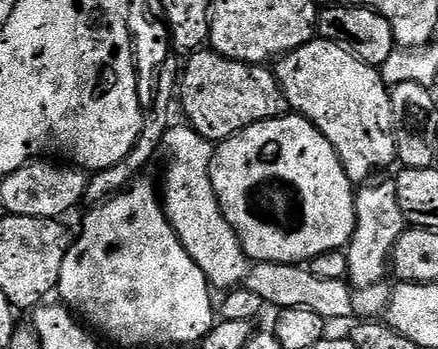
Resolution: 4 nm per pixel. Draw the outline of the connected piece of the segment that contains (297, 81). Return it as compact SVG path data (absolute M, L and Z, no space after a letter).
M315 38L287 52L277 61L273 73L284 90L287 105L328 138L351 184L365 185L377 177L374 175L381 168L397 161L390 88L375 65L348 54L336 42Z

